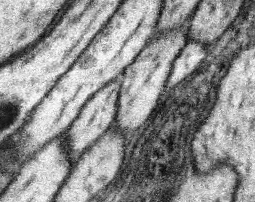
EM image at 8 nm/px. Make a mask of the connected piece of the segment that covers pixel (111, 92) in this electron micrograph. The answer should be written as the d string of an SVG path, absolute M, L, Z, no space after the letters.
M120 74L112 80L112 83L100 89L91 100L88 100L88 103L84 104L79 119L68 130L66 146L70 152L72 167L80 160L80 156L112 127L119 112L123 80L124 75Z

